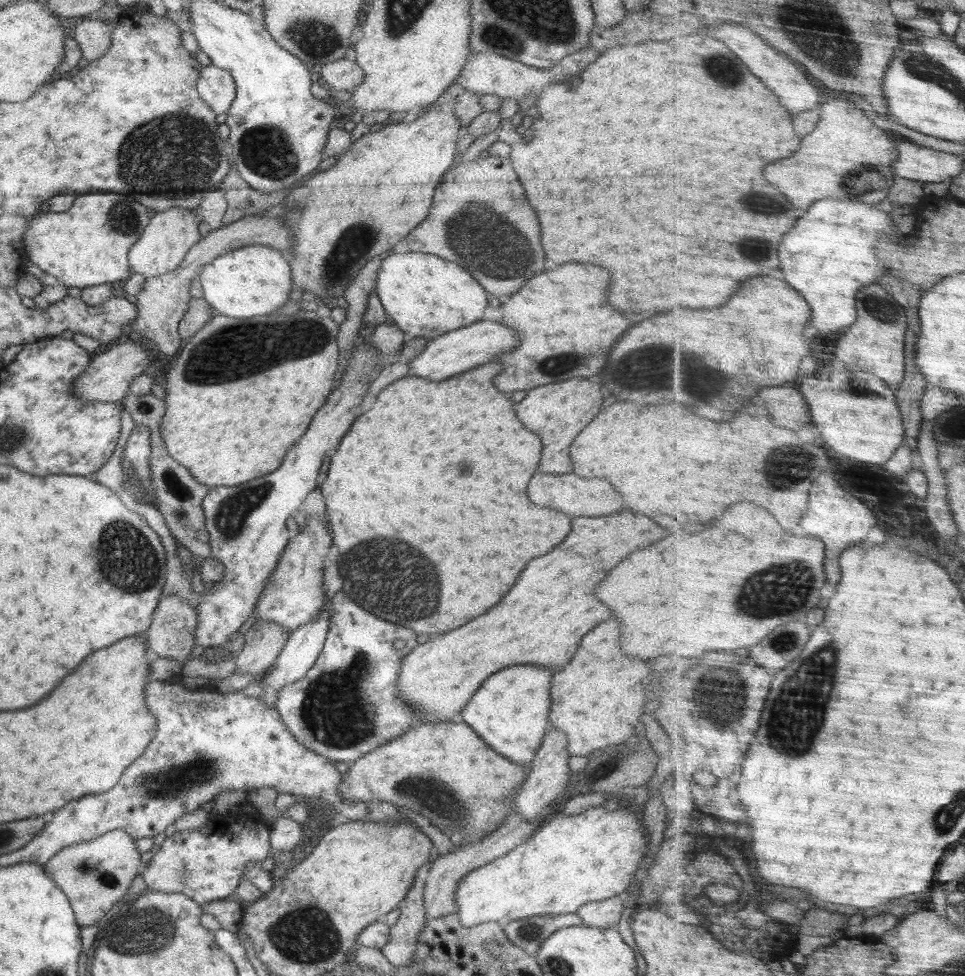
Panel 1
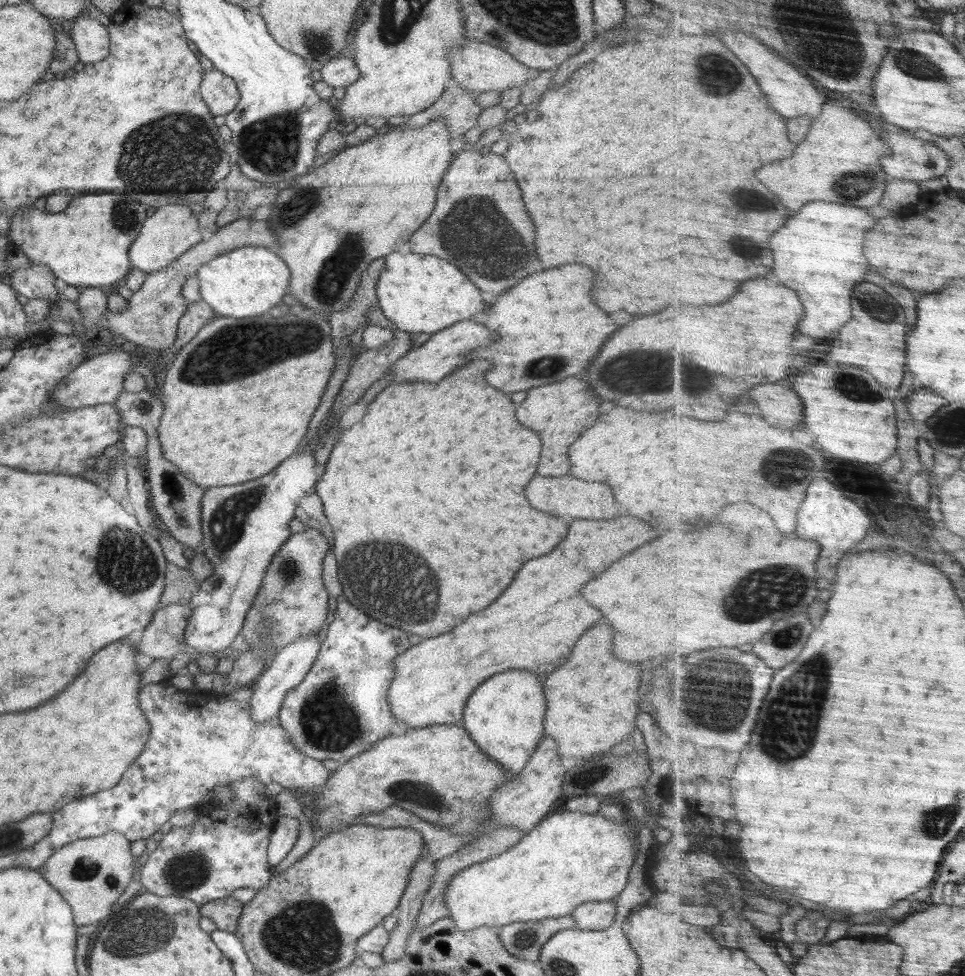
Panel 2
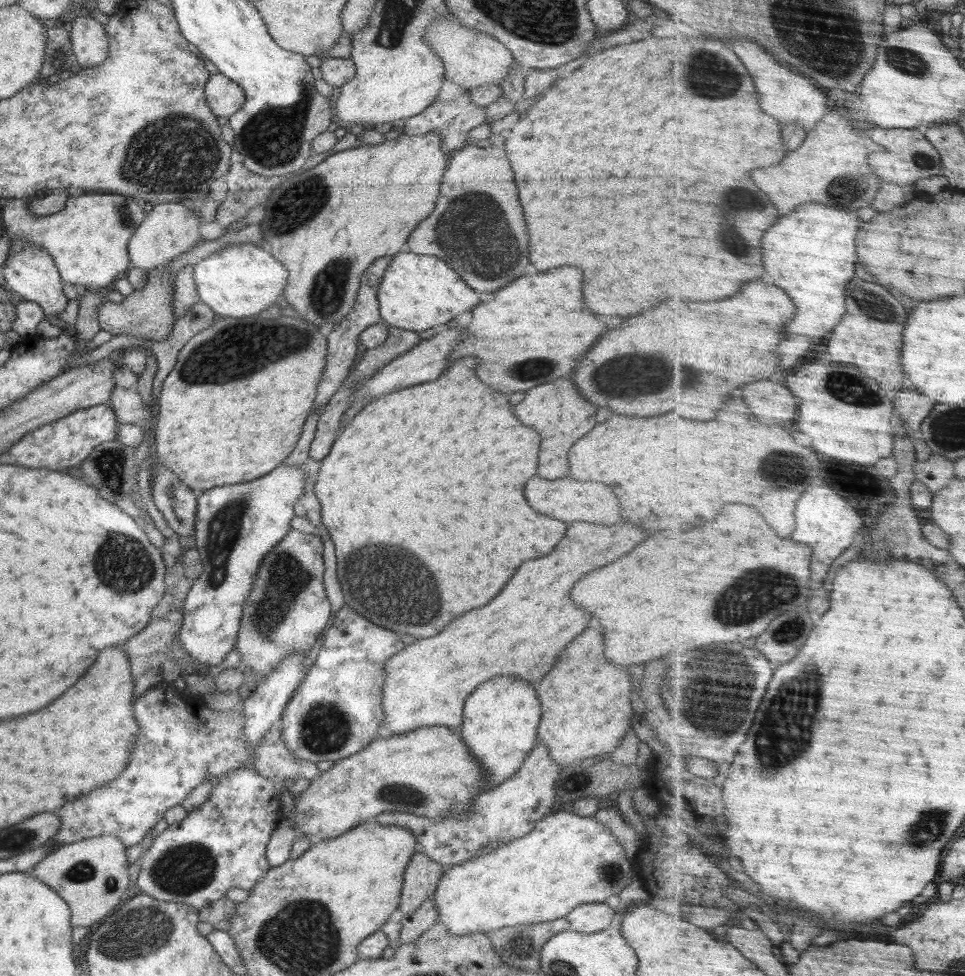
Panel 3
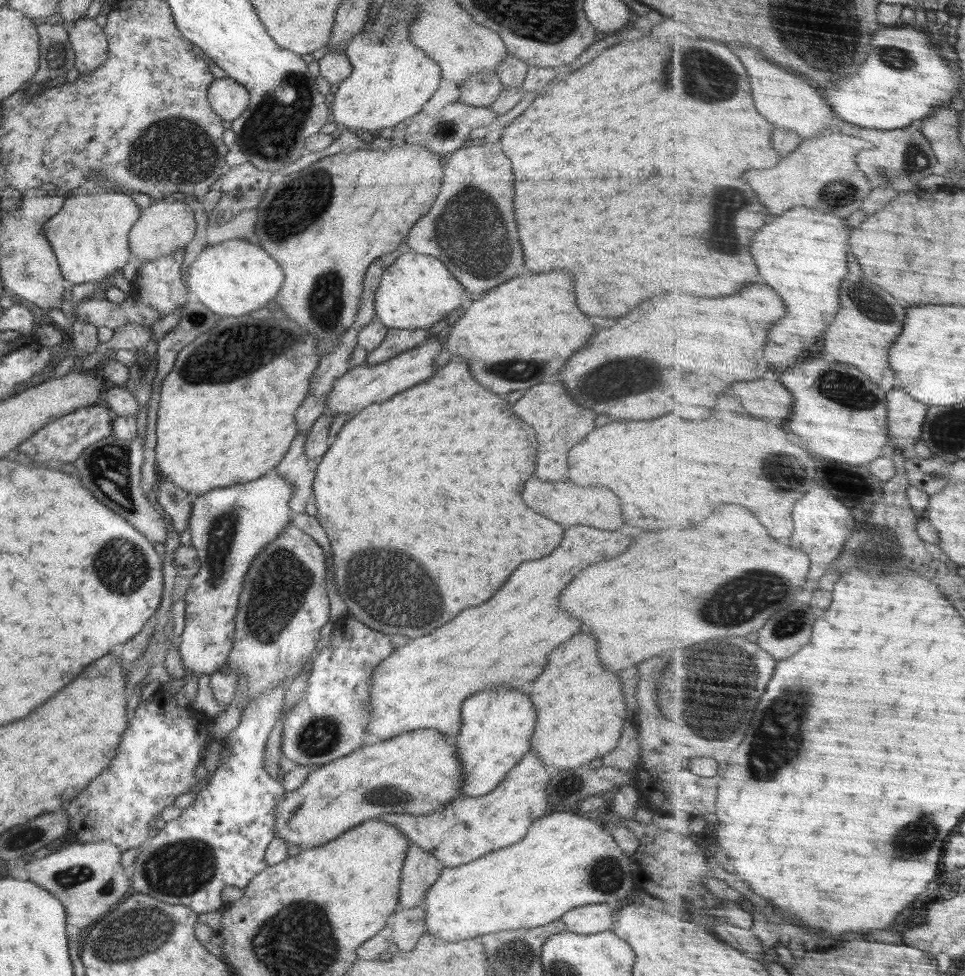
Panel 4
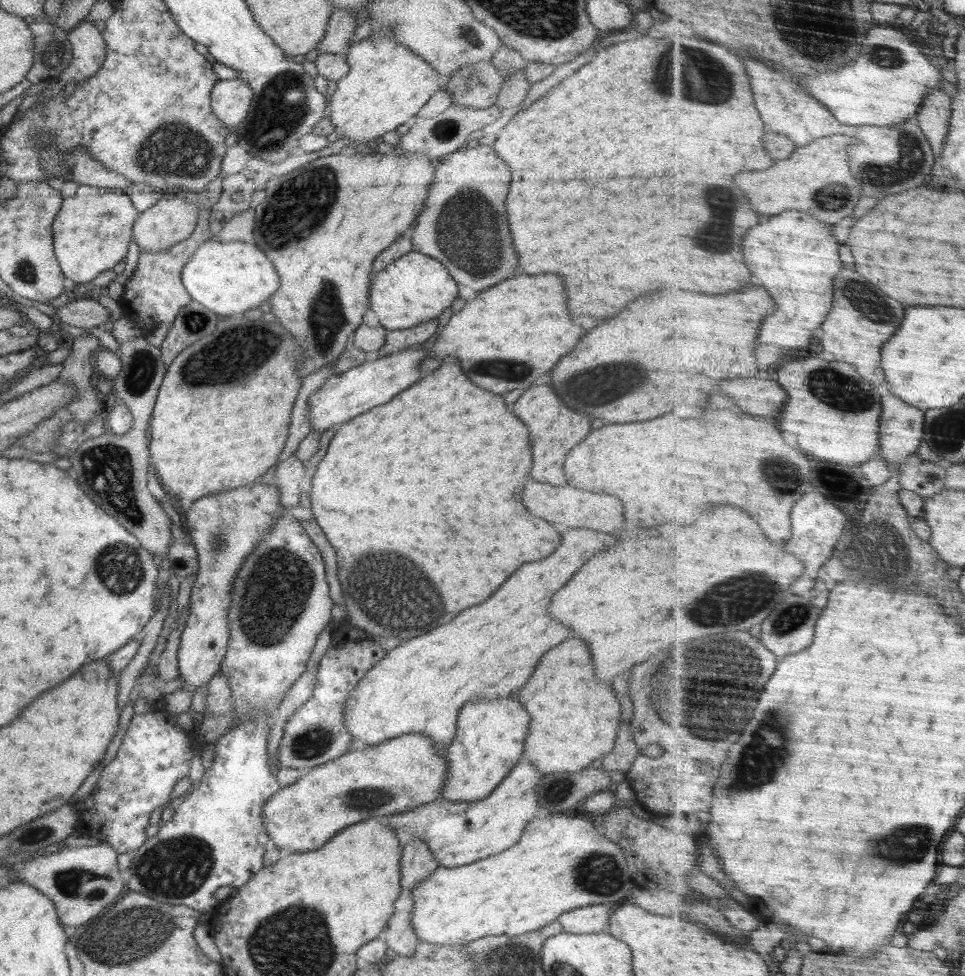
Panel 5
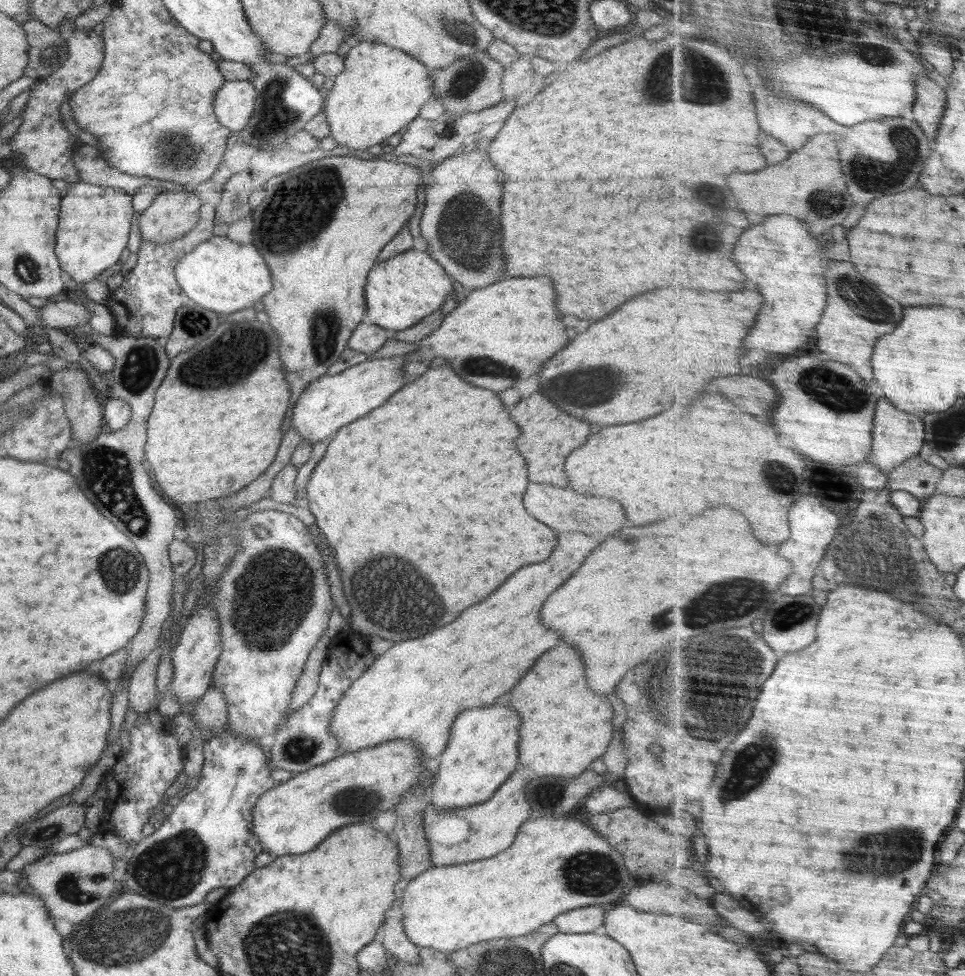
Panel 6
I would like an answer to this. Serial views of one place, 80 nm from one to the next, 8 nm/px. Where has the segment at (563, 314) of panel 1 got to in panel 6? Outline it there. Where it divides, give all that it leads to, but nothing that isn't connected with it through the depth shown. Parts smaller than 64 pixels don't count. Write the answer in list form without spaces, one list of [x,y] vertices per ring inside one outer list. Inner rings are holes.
[[[546,276],[510,278],[490,284],[482,290],[471,291],[467,293],[468,298],[465,298],[458,308],[454,308],[443,317],[441,325],[432,334],[416,342],[418,349],[404,356],[405,365],[401,371],[406,380],[412,381],[418,378],[428,370],[432,359],[441,358],[454,368],[454,372],[462,380],[480,388],[504,392],[506,388],[512,388],[518,380],[538,374],[540,366],[568,344],[568,334],[564,332],[564,324],[560,322],[560,314],[556,310],[556,292],[552,288],[550,278]]]

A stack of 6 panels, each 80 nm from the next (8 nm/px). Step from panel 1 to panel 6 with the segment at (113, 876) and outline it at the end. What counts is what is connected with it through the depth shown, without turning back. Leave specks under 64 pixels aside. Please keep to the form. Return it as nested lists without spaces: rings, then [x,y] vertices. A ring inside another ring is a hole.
[[[86,844],[67,853],[48,854],[36,859],[23,868],[26,882],[34,893],[40,894],[49,914],[56,919],[64,919],[78,925],[92,917],[112,900],[112,894],[118,888],[113,877],[114,858],[107,848]]]

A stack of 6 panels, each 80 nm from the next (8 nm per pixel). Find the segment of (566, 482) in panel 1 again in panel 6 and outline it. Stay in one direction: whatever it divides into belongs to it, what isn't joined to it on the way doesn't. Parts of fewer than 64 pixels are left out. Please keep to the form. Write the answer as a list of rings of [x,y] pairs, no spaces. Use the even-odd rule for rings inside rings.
[[[530,482],[528,490],[524,494],[524,506],[526,506],[528,514],[532,514],[534,518],[538,518],[540,522],[544,522],[546,526],[550,526],[556,532],[584,532],[584,534],[604,540],[606,536],[614,534],[616,530],[630,526],[630,522],[624,516],[624,508],[616,500],[584,496],[584,494],[572,492],[571,488],[566,490],[566,488],[558,488],[558,486],[550,486],[550,484]]]

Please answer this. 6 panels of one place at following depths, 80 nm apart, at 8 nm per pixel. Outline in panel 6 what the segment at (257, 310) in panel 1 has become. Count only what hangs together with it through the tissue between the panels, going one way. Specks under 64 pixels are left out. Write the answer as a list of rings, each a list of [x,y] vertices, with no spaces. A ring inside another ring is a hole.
[[[214,235],[181,258],[175,275],[190,301],[218,314],[232,314],[250,308],[254,302],[264,298],[273,286],[270,269],[252,243],[242,244]]]

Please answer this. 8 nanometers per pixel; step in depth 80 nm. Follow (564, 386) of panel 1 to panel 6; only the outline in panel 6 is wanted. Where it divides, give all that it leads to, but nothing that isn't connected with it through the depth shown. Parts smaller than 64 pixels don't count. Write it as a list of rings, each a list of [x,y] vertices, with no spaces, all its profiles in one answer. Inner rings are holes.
[[[540,390],[532,392],[528,398],[520,400],[516,408],[510,412],[514,422],[520,428],[518,438],[518,450],[524,454],[528,468],[532,468],[528,474],[530,482],[546,482],[556,486],[568,486],[566,472],[564,472],[564,460],[566,456],[582,446],[590,434],[588,422],[582,422],[574,416],[570,416],[565,410],[558,408],[551,400],[548,400]]]

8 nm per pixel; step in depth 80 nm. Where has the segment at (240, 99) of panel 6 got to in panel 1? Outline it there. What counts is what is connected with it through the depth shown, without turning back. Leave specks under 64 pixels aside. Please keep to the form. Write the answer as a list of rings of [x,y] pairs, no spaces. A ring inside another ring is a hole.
[[[212,64],[203,66],[197,78],[197,91],[217,115],[224,114],[236,96],[235,80],[227,70]]]

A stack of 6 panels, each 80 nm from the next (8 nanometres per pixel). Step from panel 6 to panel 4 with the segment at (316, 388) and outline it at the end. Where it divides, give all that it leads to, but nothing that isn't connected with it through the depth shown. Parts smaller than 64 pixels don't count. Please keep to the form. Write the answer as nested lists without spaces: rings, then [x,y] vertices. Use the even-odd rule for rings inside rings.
[[[428,338],[422,344],[397,354],[386,362],[373,364],[372,366],[369,364],[352,366],[340,378],[336,379],[334,386],[331,386],[330,394],[326,399],[325,410],[321,415],[330,415],[335,418],[339,414],[356,414],[369,404],[388,400],[394,394],[398,394],[402,390],[408,390],[410,386],[416,386],[416,384],[432,378],[432,374],[437,370],[435,360],[441,353],[442,347],[442,339]]]

